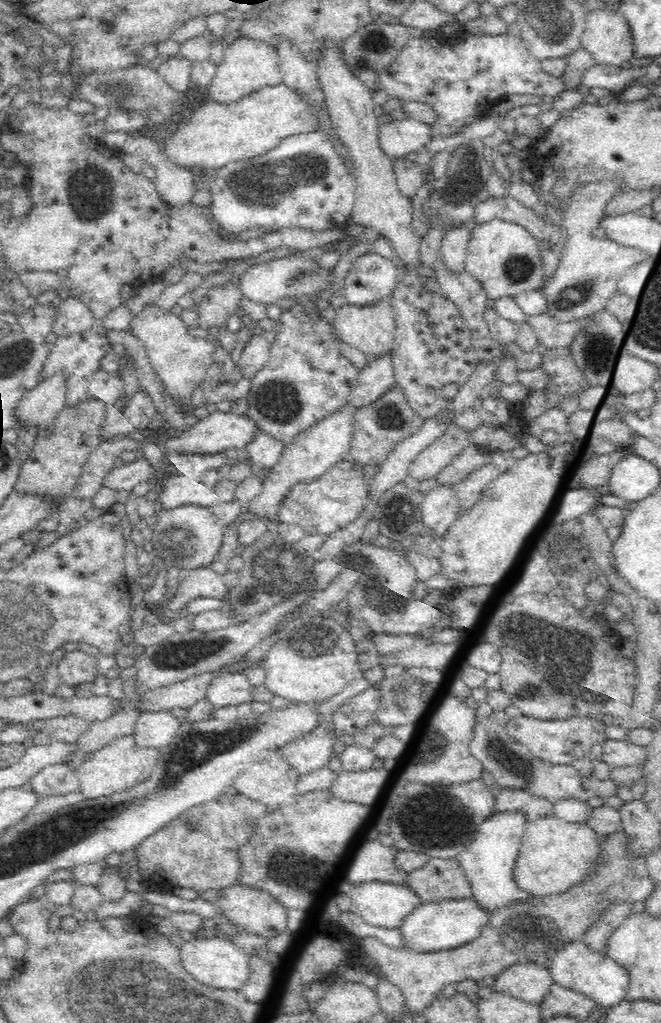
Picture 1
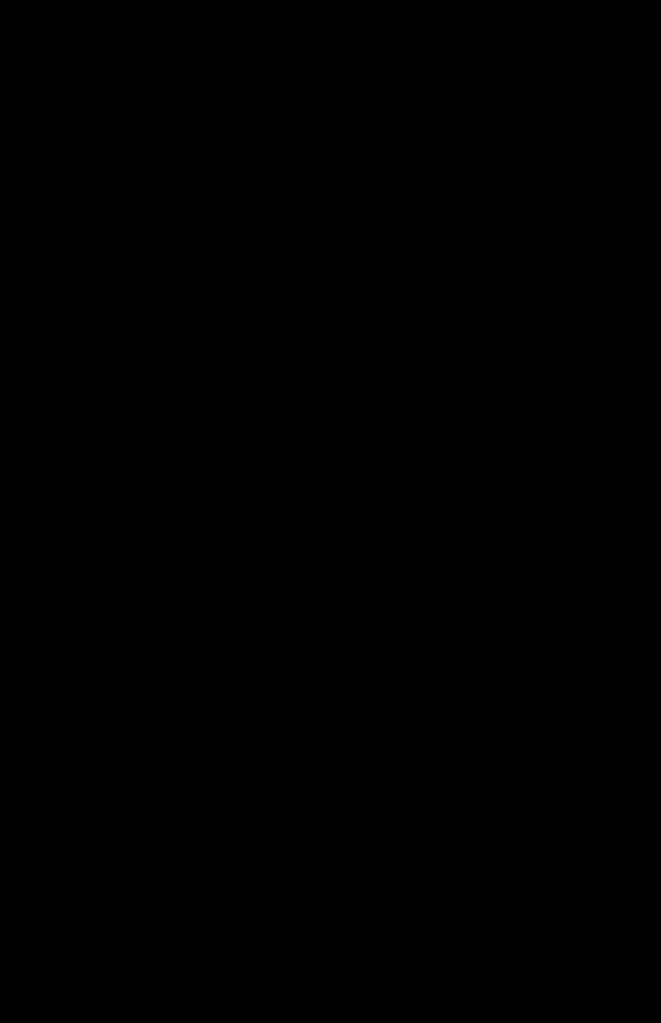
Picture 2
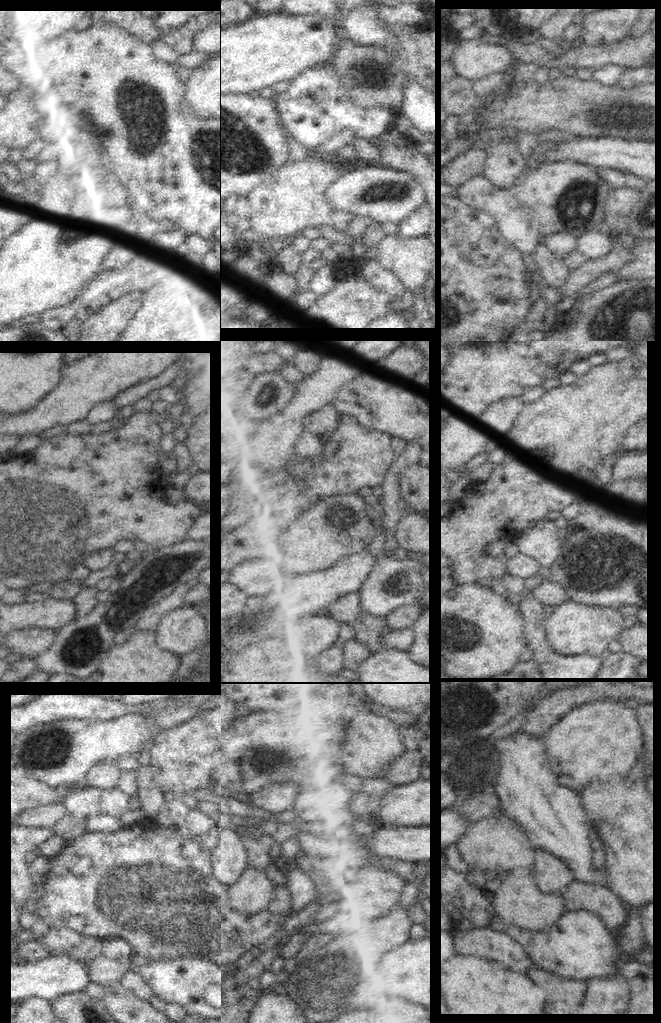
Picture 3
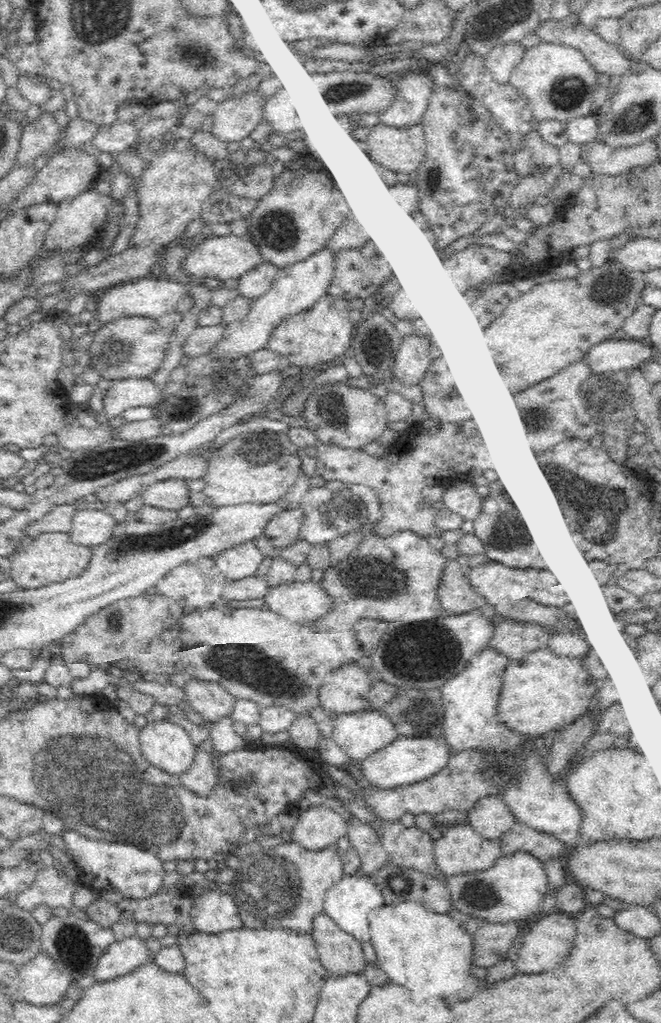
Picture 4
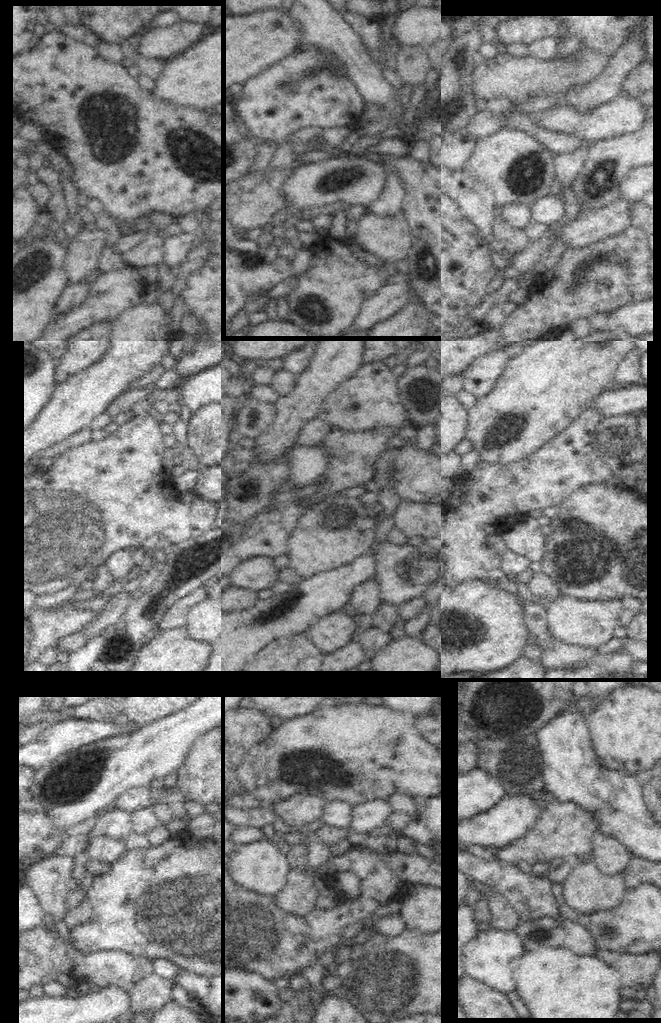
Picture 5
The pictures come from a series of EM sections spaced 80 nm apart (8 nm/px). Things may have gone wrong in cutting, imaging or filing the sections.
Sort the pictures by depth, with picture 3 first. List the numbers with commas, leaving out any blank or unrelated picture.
3, 5, 4, 1

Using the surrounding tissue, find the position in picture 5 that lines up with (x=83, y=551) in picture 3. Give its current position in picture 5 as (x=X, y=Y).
(x=106, y=552)

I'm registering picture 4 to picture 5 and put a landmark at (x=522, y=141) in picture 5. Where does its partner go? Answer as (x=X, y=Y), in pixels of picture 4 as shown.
(x=574, y=58)

